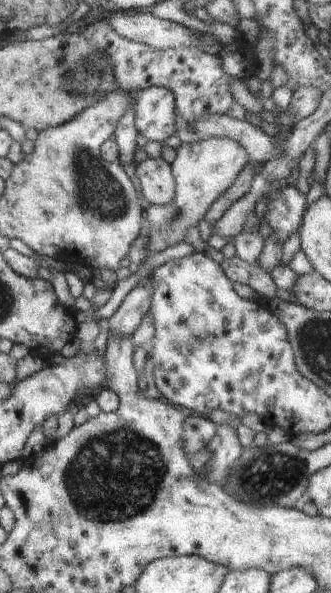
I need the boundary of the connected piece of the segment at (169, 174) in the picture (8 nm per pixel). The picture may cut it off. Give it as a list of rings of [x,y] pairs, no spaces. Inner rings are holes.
[[[148,157],[136,164],[136,175],[141,184],[141,192],[150,205],[166,206],[177,193],[177,179],[173,166],[162,158]]]

